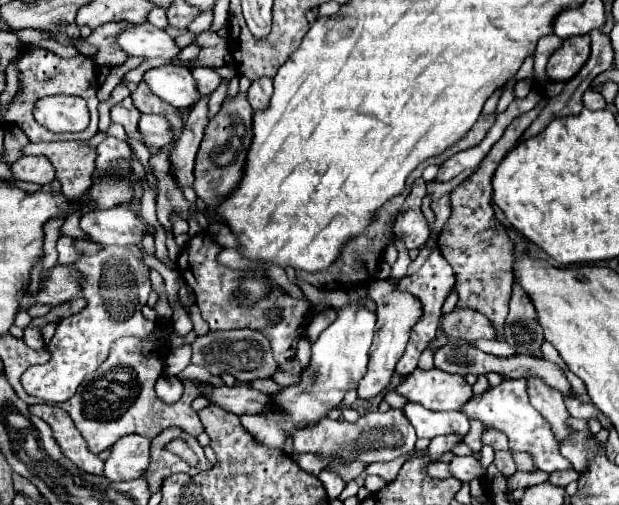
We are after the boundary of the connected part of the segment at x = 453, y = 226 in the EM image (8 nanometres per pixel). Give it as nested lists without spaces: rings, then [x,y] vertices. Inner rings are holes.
[[[542,99],[532,111],[518,115],[506,127],[504,135],[494,143],[490,153],[484,157],[482,165],[478,165],[478,169],[450,193],[452,215],[438,237],[438,249],[452,265],[456,275],[456,291],[460,297],[458,307],[476,309],[478,313],[488,317],[492,327],[498,331],[498,335],[504,335],[504,321],[508,315],[508,301],[512,295],[514,241],[510,239],[506,227],[494,215],[490,177],[494,175],[494,169],[498,167],[498,161],[502,161],[504,153],[508,153],[518,143],[518,137],[522,137],[522,133],[538,117],[538,113],[544,107],[544,101],[546,99]]]

